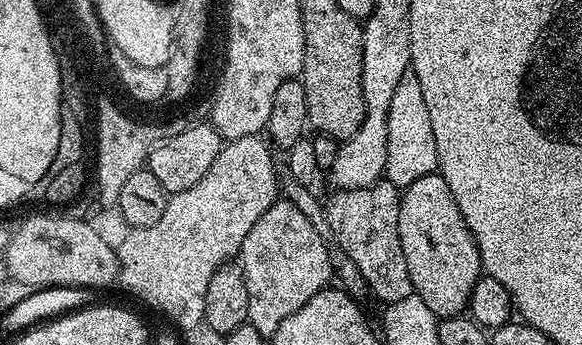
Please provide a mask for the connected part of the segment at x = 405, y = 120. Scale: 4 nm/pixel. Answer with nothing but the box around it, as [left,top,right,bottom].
[385,67,438,189]

